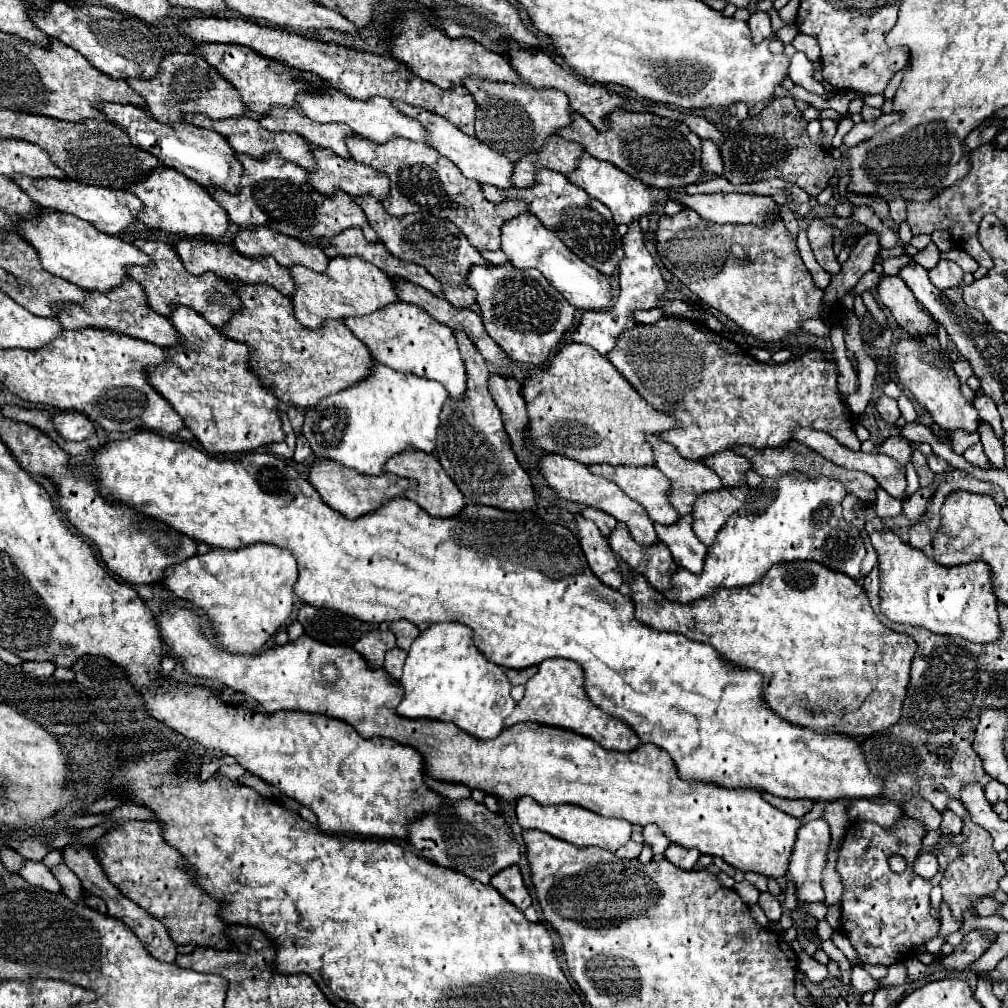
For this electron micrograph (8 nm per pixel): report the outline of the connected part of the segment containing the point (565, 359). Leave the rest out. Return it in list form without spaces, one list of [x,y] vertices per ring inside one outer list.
[[[564,344],[556,356],[552,358],[552,364],[544,370],[532,370],[528,378],[522,384],[522,398],[528,406],[528,438],[532,440],[534,448],[546,450],[552,454],[566,456],[576,462],[584,464],[596,464],[606,462],[612,466],[652,466],[652,448],[646,442],[648,434],[658,434],[664,430],[670,430],[676,426],[676,420],[672,416],[666,416],[662,412],[656,412],[650,408],[650,404],[620,376],[620,372],[594,348],[588,348],[586,344]]]

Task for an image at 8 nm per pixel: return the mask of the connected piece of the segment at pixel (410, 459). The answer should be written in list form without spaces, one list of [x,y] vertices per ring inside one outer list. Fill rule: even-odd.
[[[406,448],[404,452],[388,458],[388,464],[384,464],[384,470],[392,472],[396,476],[406,476],[406,478],[416,480],[418,486],[416,486],[414,492],[408,492],[408,498],[414,500],[430,516],[448,518],[448,516],[456,516],[464,508],[464,496],[462,496],[462,492],[456,488],[456,484],[450,480],[450,476],[444,472],[444,468],[440,466],[440,462],[432,454],[416,452],[416,448]]]

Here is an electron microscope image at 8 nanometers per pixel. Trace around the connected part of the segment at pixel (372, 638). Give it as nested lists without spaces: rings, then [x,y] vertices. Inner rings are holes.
[[[370,630],[354,644],[354,650],[358,650],[372,668],[382,668],[384,654],[392,648],[396,648],[396,636],[382,630]]]

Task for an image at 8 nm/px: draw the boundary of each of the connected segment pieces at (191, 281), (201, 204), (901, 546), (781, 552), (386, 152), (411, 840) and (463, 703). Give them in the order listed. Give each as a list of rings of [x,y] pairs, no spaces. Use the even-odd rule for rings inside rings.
[[[134,240],[136,248],[144,250],[150,260],[154,262],[152,268],[128,268],[128,276],[134,278],[146,292],[146,300],[150,308],[162,316],[168,316],[172,312],[172,306],[188,306],[194,312],[198,312],[204,320],[208,320],[212,326],[220,328],[232,314],[240,310],[240,300],[232,292],[232,288],[226,284],[226,280],[218,278],[216,274],[208,272],[202,276],[194,276],[188,270],[184,270],[184,264],[180,262],[178,254],[170,244],[164,242],[150,242],[150,240]]]
[[[160,166],[160,172],[152,172],[148,180],[140,180],[140,184],[134,184],[130,188],[134,196],[138,196],[144,204],[144,210],[136,214],[140,222],[152,228],[160,228],[164,232],[180,234],[186,238],[194,236],[206,236],[206,238],[220,238],[228,232],[228,216],[216,200],[206,192],[206,188],[200,188],[200,184],[188,180],[180,172],[172,172],[172,168]]]
[[[868,522],[864,528],[878,554],[880,612],[888,620],[922,626],[934,634],[956,636],[978,644],[996,642],[1002,636],[988,564],[970,562],[946,568],[936,564],[922,550],[902,542],[902,538],[890,530],[868,530]]]
[[[792,472],[776,480],[764,478],[746,496],[746,504],[724,524],[716,544],[708,548],[702,576],[678,568],[672,576],[672,588],[664,594],[672,602],[694,602],[714,588],[738,588],[760,580],[772,564],[792,560],[814,560],[832,570],[860,580],[860,562],[866,554],[862,536],[842,518],[842,498],[846,488],[830,478],[808,478]]]
[[[350,136],[348,150],[352,152],[354,160],[364,162],[390,178],[388,200],[382,200],[382,206],[388,214],[404,216],[410,212],[428,210],[440,218],[454,222],[478,250],[500,250],[500,226],[506,220],[512,220],[520,212],[528,210],[522,200],[502,200],[500,204],[488,202],[482,196],[480,184],[476,180],[464,178],[448,158],[440,156],[426,144],[416,144],[398,136],[396,140],[388,140],[388,144],[372,144],[370,140],[364,140],[360,136]]]
[[[472,798],[448,800],[440,812],[412,820],[412,824],[408,824],[408,844],[412,844],[428,862],[452,868],[482,884],[490,884],[496,872],[502,872],[520,860],[520,848],[504,818],[490,812],[484,804],[476,804]]]
[[[446,622],[446,624],[432,624],[428,630],[424,630],[414,642],[408,652],[404,674],[400,678],[400,684],[404,688],[404,700],[398,706],[398,714],[406,718],[432,718],[440,722],[452,722],[462,732],[478,738],[478,740],[490,740],[496,738],[502,728],[504,720],[512,714],[516,702],[510,696],[510,680],[506,678],[506,668],[492,664],[484,658],[484,654],[474,646],[472,642],[472,628],[458,624],[458,622]]]

